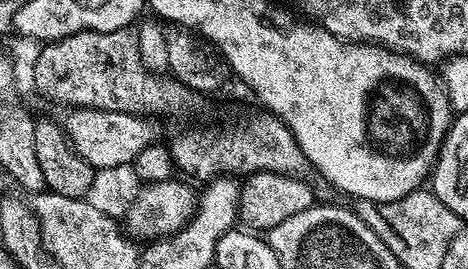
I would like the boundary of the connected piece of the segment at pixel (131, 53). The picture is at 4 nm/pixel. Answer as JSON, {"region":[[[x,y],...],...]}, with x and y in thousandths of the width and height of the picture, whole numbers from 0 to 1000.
{"region":[[[265,108],[250,119],[173,115],[156,134],[103,156],[85,171],[83,208],[75,219],[75,323],[92,353],[122,368],[135,390],[152,398],[197,398],[226,413],[256,413],[278,428],[350,428],[374,457],[417,457],[393,487],[382,487],[361,520],[365,580],[376,625],[393,636],[402,669],[474,665],[479,658],[526,658],[547,651],[553,636],[600,643],[603,651],[637,654],[639,636],[667,632],[667,613],[652,584],[643,539],[635,539],[630,498],[605,454],[568,405],[553,413],[502,413],[496,428],[459,428],[453,442],[425,442],[425,398],[408,383],[421,368],[419,342],[397,323],[385,294],[357,271],[333,271],[314,260],[303,234],[297,193],[297,134],[286,112]]]}

